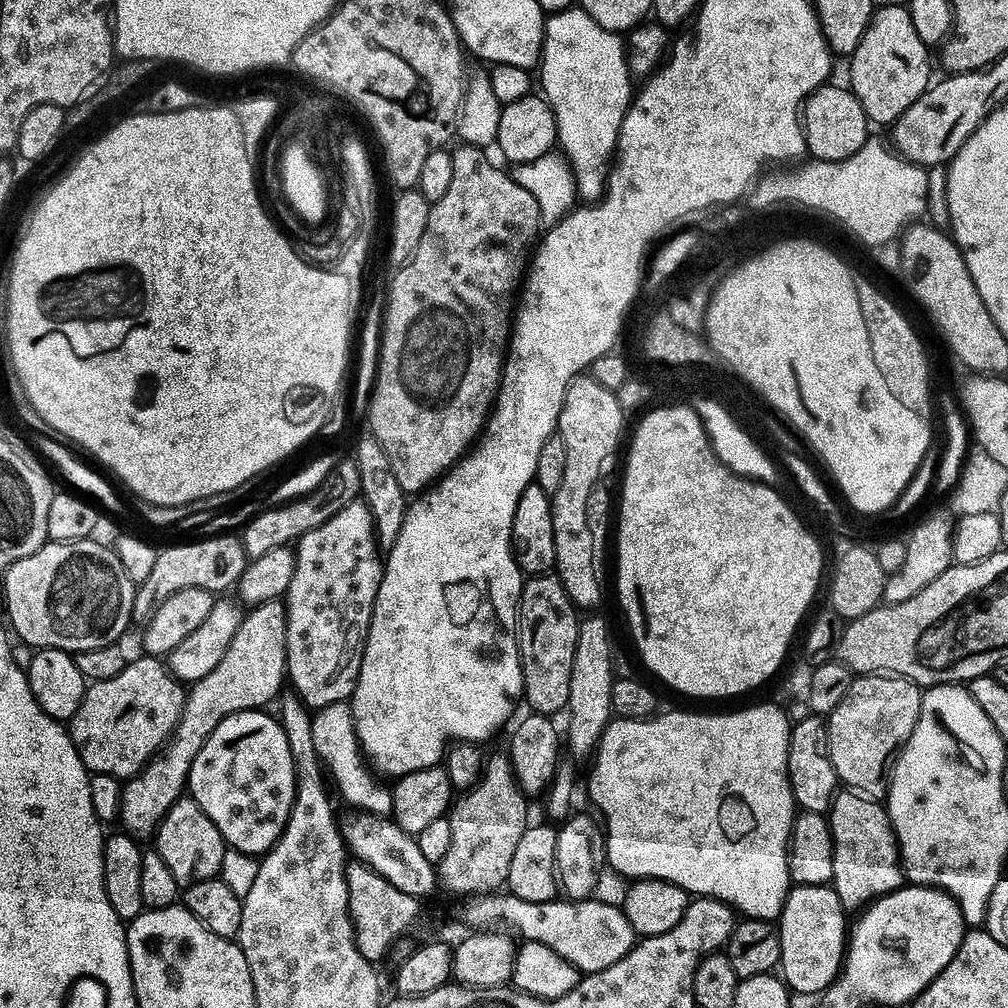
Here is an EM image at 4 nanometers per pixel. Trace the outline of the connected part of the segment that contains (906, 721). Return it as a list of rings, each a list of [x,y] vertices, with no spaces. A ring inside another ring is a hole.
[[[873,674],[853,679],[846,698],[842,698],[842,702],[834,709],[832,715],[827,717],[830,758],[834,762],[837,781],[845,789],[859,792],[869,798],[880,798],[885,795],[890,765],[914,734],[914,726],[918,726],[918,718],[922,714],[924,692],[914,681],[912,678],[891,674]]]

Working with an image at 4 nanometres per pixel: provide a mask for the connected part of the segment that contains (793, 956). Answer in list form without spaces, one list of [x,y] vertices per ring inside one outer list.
[[[796,886],[778,921],[782,938],[782,979],[797,997],[819,998],[840,976],[848,950],[850,916],[831,886]]]

